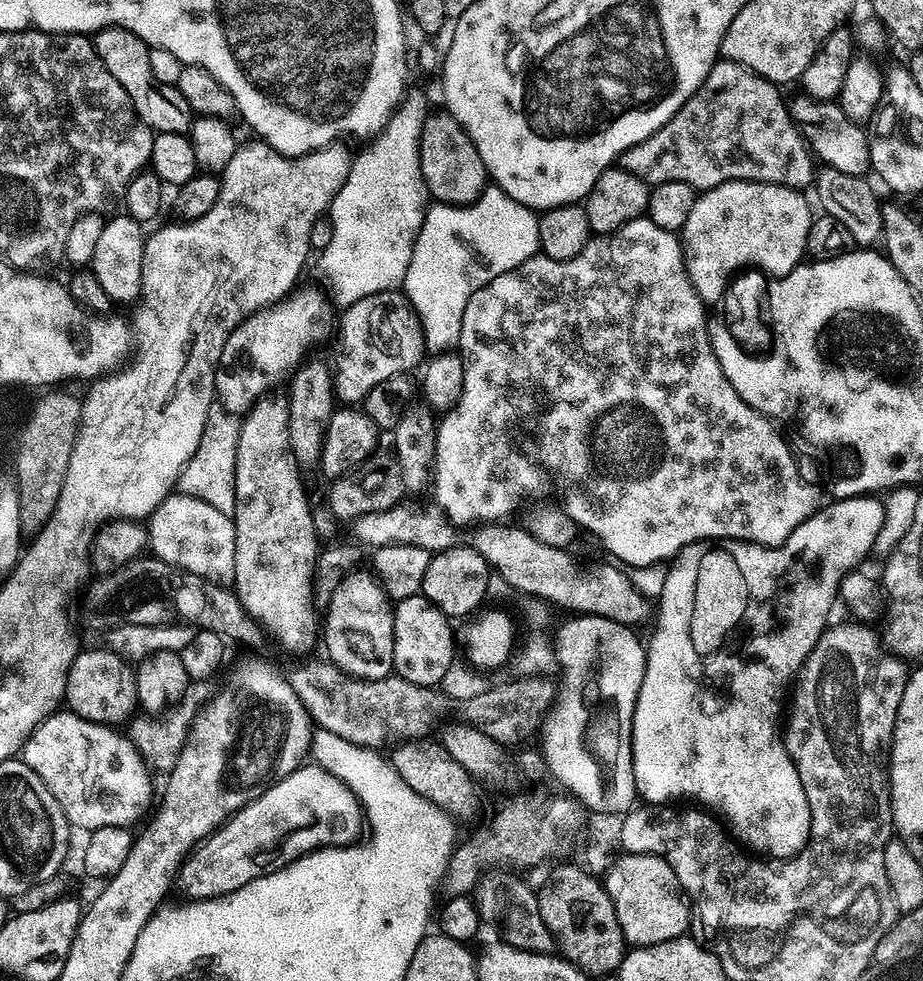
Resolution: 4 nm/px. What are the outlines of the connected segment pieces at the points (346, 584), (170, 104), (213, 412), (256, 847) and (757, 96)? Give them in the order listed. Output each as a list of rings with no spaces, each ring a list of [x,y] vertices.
[[[368,570],[347,573],[334,594],[327,597],[326,604],[328,613],[322,616],[322,648],[324,644],[327,659],[360,680],[377,680],[389,675],[394,658],[394,604],[375,575]]]
[[[103,28],[95,33],[94,43],[96,52],[104,60],[104,65],[114,78],[126,90],[132,99],[134,110],[139,114],[140,121],[153,133],[158,132],[183,132],[187,133],[192,127],[194,113],[192,107],[182,98],[182,94],[174,84],[163,84],[154,78],[150,70],[149,47],[138,34],[130,34],[125,28]]]
[[[213,401],[210,410],[207,411],[198,450],[191,456],[190,462],[177,480],[177,489],[181,495],[196,496],[199,500],[210,502],[221,515],[230,516],[236,511],[236,466],[241,434],[240,421],[235,413],[226,411],[219,401]]]
[[[305,762],[282,778],[274,786],[270,786],[254,802],[250,802],[242,810],[238,810],[208,839],[197,844],[188,854],[187,860],[180,866],[178,884],[185,888],[192,898],[209,896],[225,896],[246,882],[254,882],[254,878],[262,878],[266,872],[275,872],[294,862],[299,856],[309,852],[317,852],[319,848],[343,848],[351,846],[361,839],[360,831],[366,828],[364,809],[360,799],[333,772],[327,772],[315,762]]]
[[[717,59],[715,66],[710,70],[710,74],[702,82],[702,86],[698,86],[698,90],[690,97],[684,105],[676,111],[670,118],[670,122],[666,122],[654,134],[650,134],[650,138],[646,138],[642,142],[638,142],[634,146],[630,146],[630,150],[626,150],[618,158],[619,167],[629,171],[630,174],[636,175],[645,181],[649,186],[653,184],[661,184],[662,182],[686,182],[689,186],[697,190],[707,190],[724,184],[728,180],[753,180],[759,184],[781,184],[787,188],[795,188],[804,190],[813,183],[814,180],[814,163],[813,153],[805,143],[804,137],[796,121],[792,119],[789,105],[780,97],[781,89],[777,85],[768,81],[766,78],[759,76],[754,70],[740,64],[737,61]]]

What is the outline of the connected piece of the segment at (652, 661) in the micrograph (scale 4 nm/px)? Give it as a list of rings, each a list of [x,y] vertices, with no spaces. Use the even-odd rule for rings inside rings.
[[[793,532],[790,538],[786,538],[786,542],[782,542],[777,548],[767,548],[761,544],[757,544],[755,548],[748,548],[750,542],[745,540],[699,540],[693,544],[687,544],[678,555],[671,561],[668,573],[666,574],[666,582],[662,586],[662,594],[658,598],[660,609],[655,609],[654,620],[656,616],[656,629],[652,632],[652,637],[646,640],[646,651],[644,653],[644,677],[642,678],[642,686],[636,695],[636,705],[634,706],[633,724],[632,724],[632,754],[633,754],[633,774],[636,783],[635,795],[641,801],[647,802],[649,805],[667,805],[669,802],[680,802],[685,796],[688,800],[697,800],[697,805],[703,806],[709,813],[715,814],[726,825],[727,831],[745,849],[751,850],[753,853],[759,854],[761,857],[768,856],[772,860],[788,860],[792,856],[796,856],[808,845],[808,835],[810,834],[810,802],[806,802],[806,790],[802,790],[802,782],[798,778],[798,770],[794,766],[794,762],[790,758],[790,754],[784,745],[782,735],[782,708],[780,712],[780,703],[785,703],[786,697],[790,692],[790,685],[795,681],[800,667],[804,665],[804,659],[808,657],[810,650],[815,644],[808,644],[808,648],[804,648],[804,652],[800,652],[800,600],[796,600],[796,596],[800,596],[800,592],[804,592],[804,588],[800,588],[800,576],[792,576],[792,568],[796,568],[796,548],[792,548],[792,540],[796,540]],[[756,744],[772,744],[772,752],[755,752]]]

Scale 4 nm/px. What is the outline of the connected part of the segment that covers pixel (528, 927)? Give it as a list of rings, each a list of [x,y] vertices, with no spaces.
[[[488,870],[480,876],[474,889],[476,909],[485,925],[493,924],[497,928],[499,939],[505,944],[521,948],[527,952],[551,953],[554,941],[542,914],[536,908],[537,893],[524,880],[516,876],[507,876],[504,870]]]

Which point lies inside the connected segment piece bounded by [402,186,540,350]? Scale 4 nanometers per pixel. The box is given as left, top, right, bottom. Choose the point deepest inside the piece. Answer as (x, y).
(495, 234)

